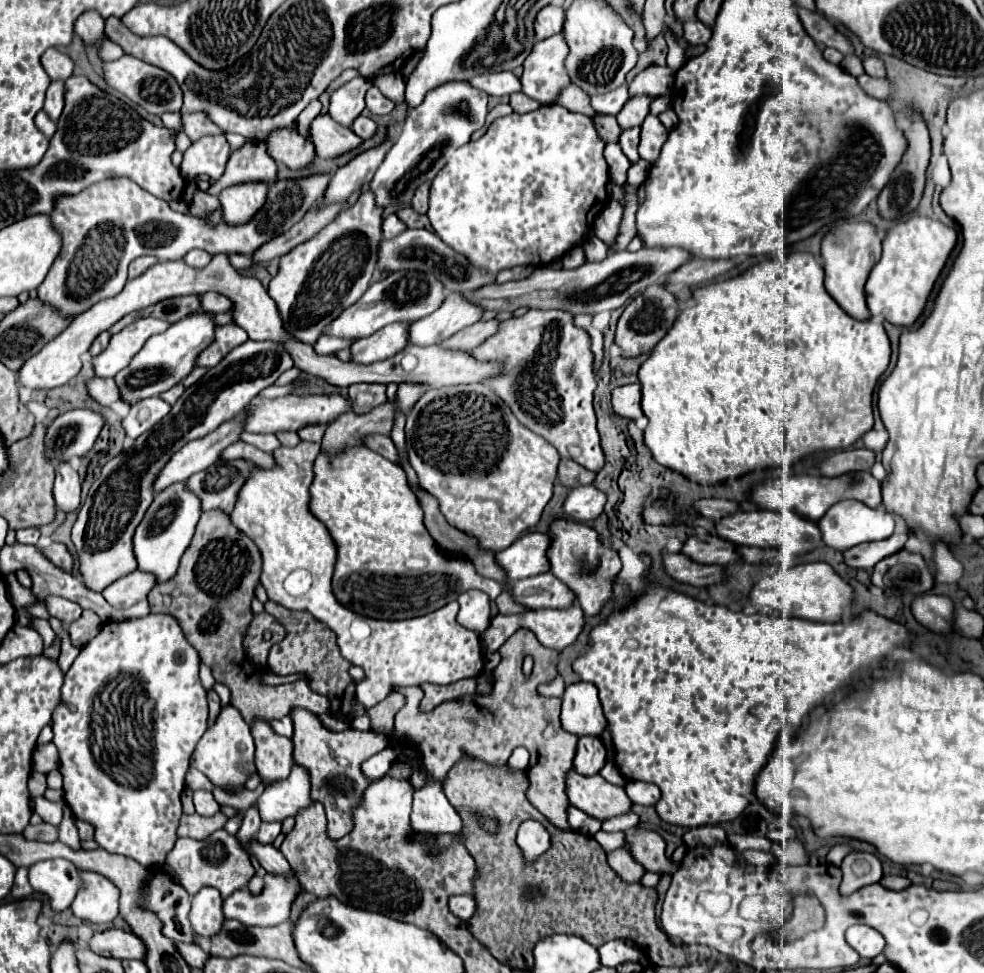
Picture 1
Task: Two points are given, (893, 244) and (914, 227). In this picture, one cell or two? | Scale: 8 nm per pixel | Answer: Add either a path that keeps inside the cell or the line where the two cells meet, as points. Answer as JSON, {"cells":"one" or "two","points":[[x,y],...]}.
{"cells":"one","points":[[906,238]]}

